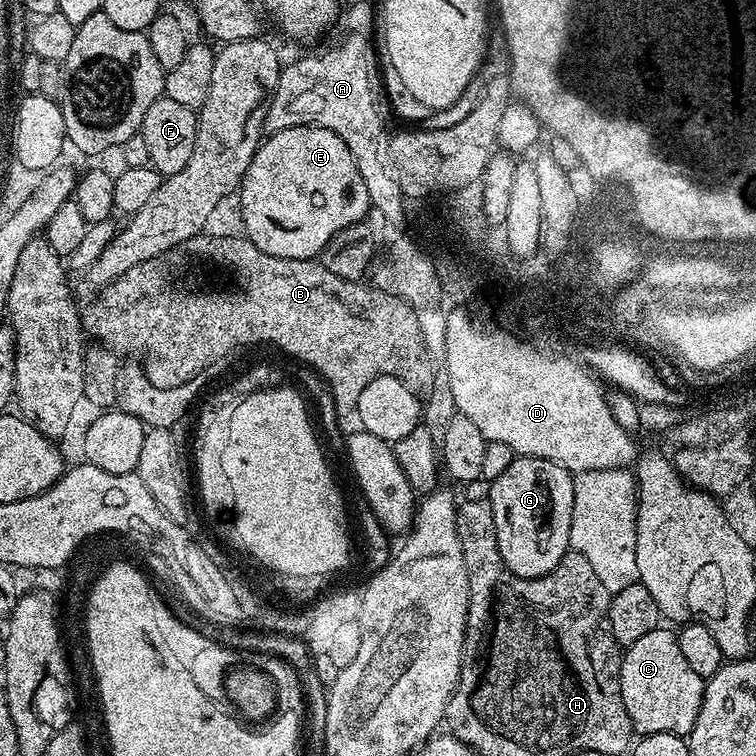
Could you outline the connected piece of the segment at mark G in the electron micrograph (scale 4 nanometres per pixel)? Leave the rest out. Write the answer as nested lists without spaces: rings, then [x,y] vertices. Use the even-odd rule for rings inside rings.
[[[517,456],[497,480],[491,481],[489,488],[492,489],[486,493],[486,499],[492,508],[498,550],[502,554],[502,562],[506,562],[509,570],[521,580],[547,577],[548,572],[554,570],[554,566],[558,566],[560,559],[570,551],[568,539],[574,509],[573,477],[573,473],[549,460]]]

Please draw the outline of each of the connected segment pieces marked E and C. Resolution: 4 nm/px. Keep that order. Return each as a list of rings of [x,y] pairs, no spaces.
[[[313,124],[310,126],[283,128],[280,132],[271,133],[271,135],[261,143],[260,149],[254,154],[254,158],[250,162],[250,166],[244,175],[244,180],[239,186],[238,197],[239,196],[240,212],[244,215],[245,229],[243,228],[243,231],[246,233],[248,239],[254,242],[254,246],[258,246],[258,250],[262,250],[266,254],[274,254],[278,258],[290,258],[291,260],[311,260],[319,257],[324,249],[328,247],[328,243],[333,240],[337,234],[345,232],[347,228],[359,225],[372,208],[372,199],[366,190],[366,182],[362,178],[362,174],[358,170],[358,166],[354,162],[350,150],[346,146],[346,142],[342,142],[342,138],[338,134],[334,134],[325,128],[315,128]]]
[[[661,626],[642,634],[638,642],[627,645],[620,657],[620,685],[626,714],[630,714],[633,733],[641,737],[674,734],[687,737],[698,722],[706,681],[694,674],[686,662],[671,627]]]

